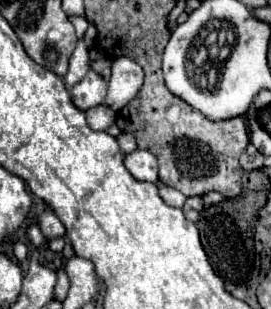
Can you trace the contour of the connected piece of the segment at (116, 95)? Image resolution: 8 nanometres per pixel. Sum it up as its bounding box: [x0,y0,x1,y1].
[104,57,142,113]

